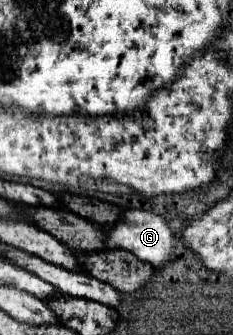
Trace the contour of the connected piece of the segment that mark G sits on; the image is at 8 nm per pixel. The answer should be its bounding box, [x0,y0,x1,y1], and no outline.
[106,209,176,267]

